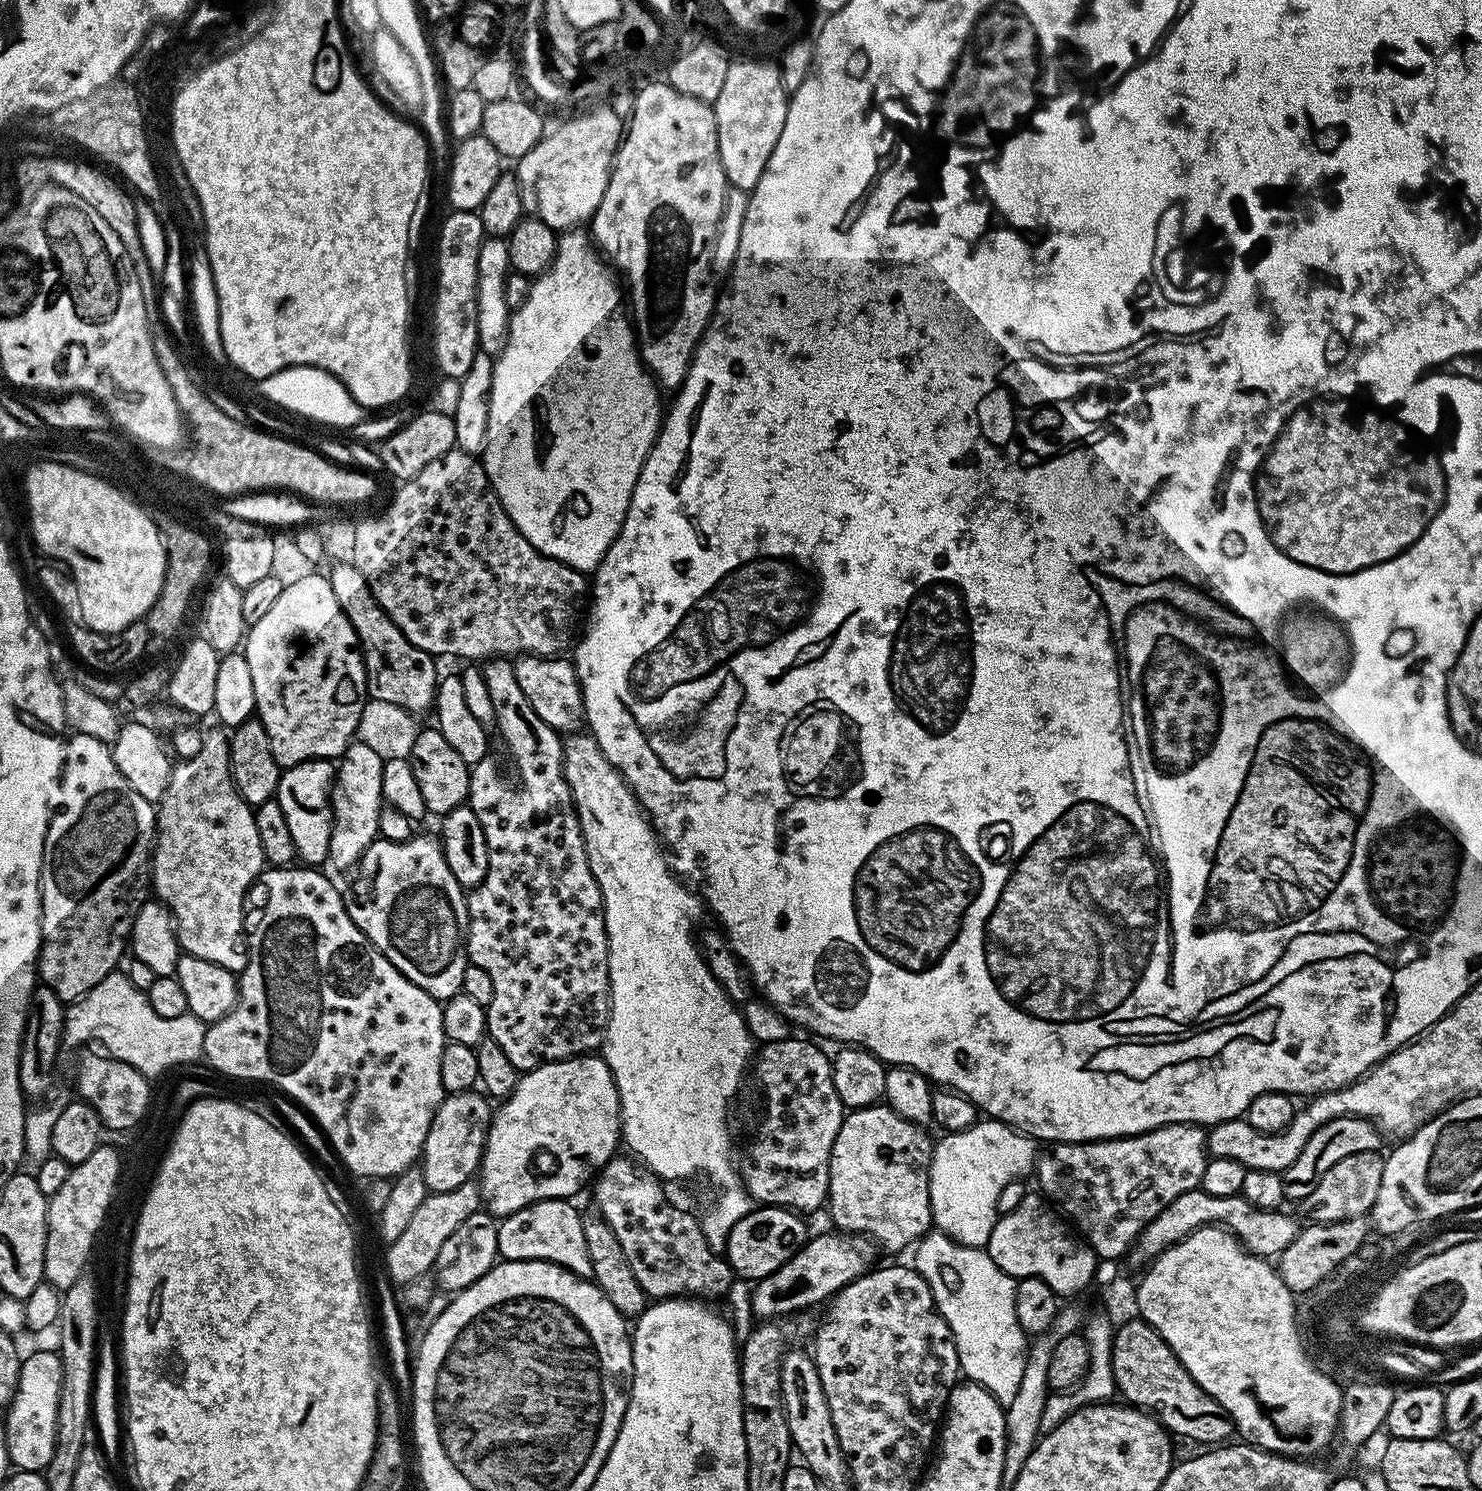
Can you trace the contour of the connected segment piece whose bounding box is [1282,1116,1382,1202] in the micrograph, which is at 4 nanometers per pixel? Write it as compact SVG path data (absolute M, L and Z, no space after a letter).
M1343 1116L1326 1122L1326 1126L1319 1128L1310 1138L1310 1142L1306 1142L1306 1147L1302 1149L1302 1154L1298 1154L1294 1166L1290 1166L1282 1174L1285 1201L1304 1201L1314 1190L1314 1186L1318 1186L1322 1174L1326 1174L1326 1170L1330 1170L1330 1166L1342 1162L1342 1158L1350 1158L1350 1154L1380 1152L1382 1148L1380 1140L1382 1141L1380 1129L1370 1121L1362 1119L1361 1116Z

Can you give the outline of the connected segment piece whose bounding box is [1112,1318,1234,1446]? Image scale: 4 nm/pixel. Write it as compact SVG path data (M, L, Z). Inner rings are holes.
M1133 1318L1115 1329L1112 1365L1117 1393L1131 1407L1155 1413L1173 1437L1185 1436L1196 1444L1204 1444L1200 1446L1220 1446L1233 1439L1234 1425L1224 1407L1194 1382L1174 1350L1144 1320Z

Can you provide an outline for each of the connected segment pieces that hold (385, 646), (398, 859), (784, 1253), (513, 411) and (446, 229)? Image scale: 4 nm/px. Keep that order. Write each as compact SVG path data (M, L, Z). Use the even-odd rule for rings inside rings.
M333 563L332 572L327 573L334 598L342 606L342 614L354 626L360 639L360 650L364 654L364 668L368 672L368 695L373 700L394 703L413 714L420 714L433 707L438 683L437 661L428 652L418 650L394 626L394 622L378 606L366 578L355 566Z
M413 835L410 840L386 840L377 838L362 854L354 869L356 877L348 892L343 893L344 905L358 930L380 951L389 962L414 986L426 990L441 1002L460 993L464 986L464 971L469 966L468 946L468 898L466 889L454 878L450 866L446 866L444 850L435 835Z
M756 1206L746 1214L746 1218L738 1218L730 1230L730 1238L726 1242L724 1252L733 1273L749 1282L755 1282L774 1274L778 1266L790 1262L794 1254L800 1251L810 1239L810 1231L804 1225L805 1217L790 1208L773 1208Z
M568 230L559 233L556 257L552 260L552 265L532 280L532 289L528 292L526 302L522 302L511 313L508 322L508 341L494 360L494 386L490 390L490 422L486 430L486 446L482 453L482 463L488 475L488 481L498 494L506 514L514 522L514 526L518 526L518 530L525 538L544 555L561 560L563 564L569 564L579 572L592 574L602 562L614 538L620 533L620 527L626 518L626 510L630 506L632 491L638 482L638 474L654 446L656 436L660 433L662 392L652 373L645 368L644 361L640 358L636 330L626 311L626 292L613 265L606 262L591 235L584 234L583 237L576 234L578 233ZM536 408L540 408L540 416L544 421L538 448L536 448L536 428L532 428L532 416L536 416Z
M449 211L436 240L436 309L432 312L432 356L443 375L461 380L474 363L478 342L478 250L486 238L479 211Z

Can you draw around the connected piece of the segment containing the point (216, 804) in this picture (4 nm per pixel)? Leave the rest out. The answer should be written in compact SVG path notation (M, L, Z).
M223 731L208 732L198 754L181 759L173 767L166 794L156 808L156 835L150 857L150 888L155 899L168 907L176 921L176 936L181 949L194 958L206 958L226 970L241 973L248 961L248 941L240 931L244 928L244 895L255 885L266 861L254 826L253 805L240 797L232 781L228 757L229 737Z

